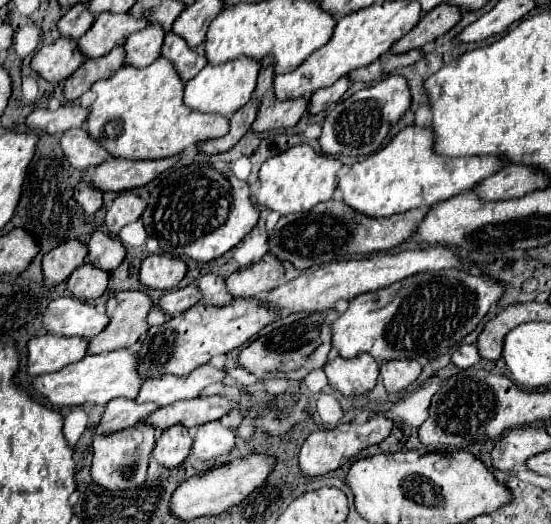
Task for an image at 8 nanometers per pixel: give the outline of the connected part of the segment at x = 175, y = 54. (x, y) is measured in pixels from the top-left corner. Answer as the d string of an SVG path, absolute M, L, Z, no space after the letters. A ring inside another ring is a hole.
M172 31L164 39L162 57L166 57L168 61L174 63L174 67L180 73L182 81L190 81L208 63L206 61L206 49L204 49L204 45L190 47L182 37L178 37Z

